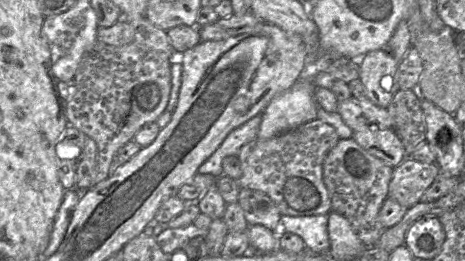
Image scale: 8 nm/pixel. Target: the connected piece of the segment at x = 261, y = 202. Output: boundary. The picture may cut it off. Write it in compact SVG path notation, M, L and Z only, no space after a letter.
M239 188L238 203L244 211L249 226L259 224L272 231L279 231L282 214L276 204L265 193Z

